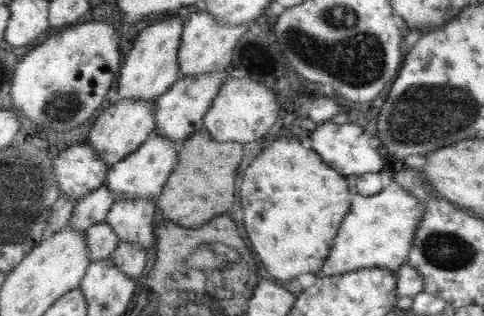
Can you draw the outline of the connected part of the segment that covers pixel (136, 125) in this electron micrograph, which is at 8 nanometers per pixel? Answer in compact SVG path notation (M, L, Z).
M121 98L108 107L96 120L86 141L92 145L111 168L126 160L155 134L158 128L157 101L139 98Z

